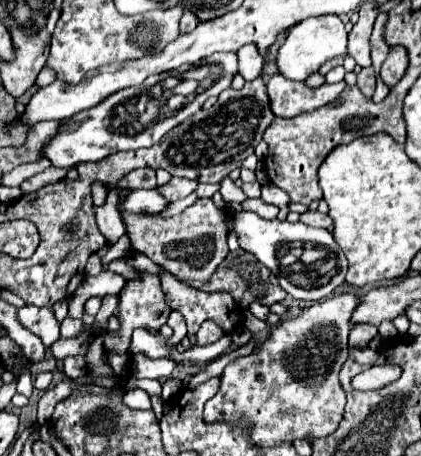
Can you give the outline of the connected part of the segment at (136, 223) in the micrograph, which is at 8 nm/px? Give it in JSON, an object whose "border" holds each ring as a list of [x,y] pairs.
{"border":[[[201,198],[193,206],[189,206],[185,212],[171,218],[155,218],[149,214],[133,214],[133,212],[121,212],[121,218],[123,218],[133,250],[149,256],[155,264],[163,268],[171,268],[173,262],[177,262],[177,266],[183,266],[191,274],[195,274],[195,270],[199,274],[199,270],[205,268],[205,248],[201,248],[201,244],[207,244],[207,258],[211,260],[211,274],[213,274],[215,268],[229,254],[225,218],[215,208],[211,198]]]}

